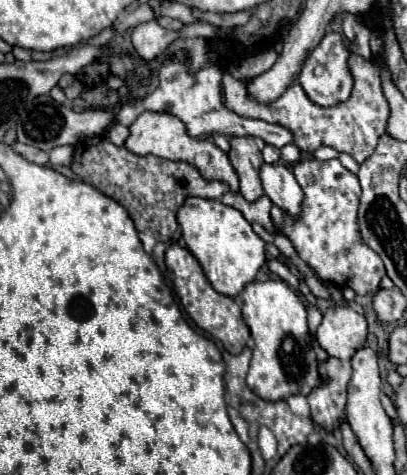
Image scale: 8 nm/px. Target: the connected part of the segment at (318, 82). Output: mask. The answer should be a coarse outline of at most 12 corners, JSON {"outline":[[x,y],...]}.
{"outline":[[327,32],[297,82],[317,106],[349,98],[343,34]]}

